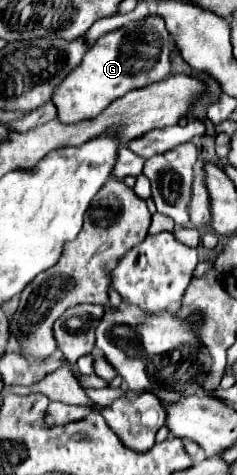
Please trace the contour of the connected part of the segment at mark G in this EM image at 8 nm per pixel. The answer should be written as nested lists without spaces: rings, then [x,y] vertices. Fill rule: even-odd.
[[[150,16],[142,22],[128,24],[120,30],[100,36],[84,54],[84,60],[58,84],[52,92],[52,104],[58,110],[58,120],[76,124],[96,118],[112,100],[130,90],[160,82],[170,74],[170,34],[160,18]]]

